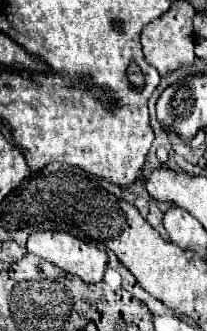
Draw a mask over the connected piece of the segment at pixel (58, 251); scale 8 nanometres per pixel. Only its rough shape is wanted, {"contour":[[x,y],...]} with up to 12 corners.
{"contour":[[33,232],[27,250],[79,276],[103,280],[107,252],[67,232]]}

